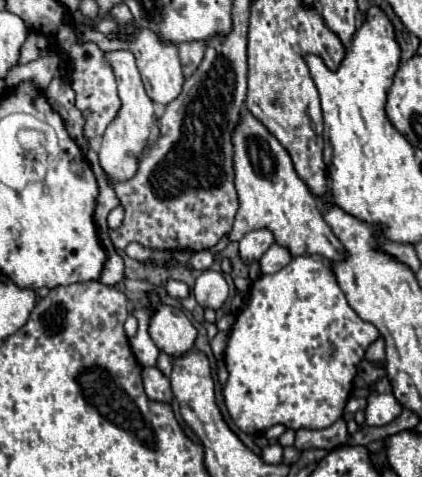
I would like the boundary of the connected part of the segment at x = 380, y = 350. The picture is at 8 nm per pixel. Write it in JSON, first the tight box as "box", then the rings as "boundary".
{"box":[365,338,385,364],"boundary":[[[377,338],[365,352],[365,358],[369,362],[375,362],[375,364],[381,364],[385,360],[385,340],[383,338]]]}

